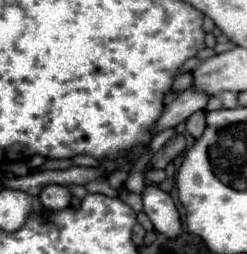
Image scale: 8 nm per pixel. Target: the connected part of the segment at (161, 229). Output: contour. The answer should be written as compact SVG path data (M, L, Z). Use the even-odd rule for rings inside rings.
M145 185L141 199L143 213L151 219L157 233L163 233L165 237L177 237L181 233L179 211L165 191L161 191L157 185Z

